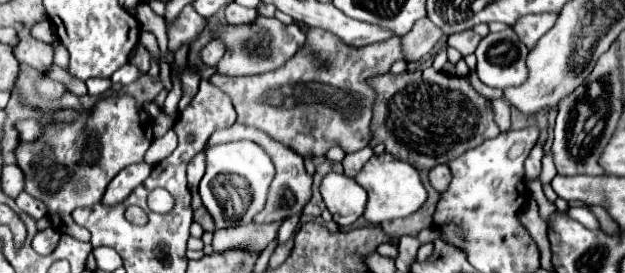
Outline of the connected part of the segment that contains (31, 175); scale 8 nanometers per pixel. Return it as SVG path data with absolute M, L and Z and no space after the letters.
M124 95L124 97L104 97L104 99L100 99L90 115L80 115L76 111L58 111L52 119L46 119L42 123L46 127L44 135L30 145L20 143L18 149L16 149L18 165L26 175L24 191L46 203L48 217L52 221L52 227L58 233L72 235L80 241L90 241L88 229L76 225L70 219L70 213L76 207L88 207L88 205L94 205L96 201L100 201L108 183L112 181L112 177L118 175L118 171L122 171L128 165L140 163L144 159L142 155L146 155L146 151L148 151L148 147L152 145L152 139L154 139L152 119L150 117L146 119L146 111L138 109L134 105L134 99Z

